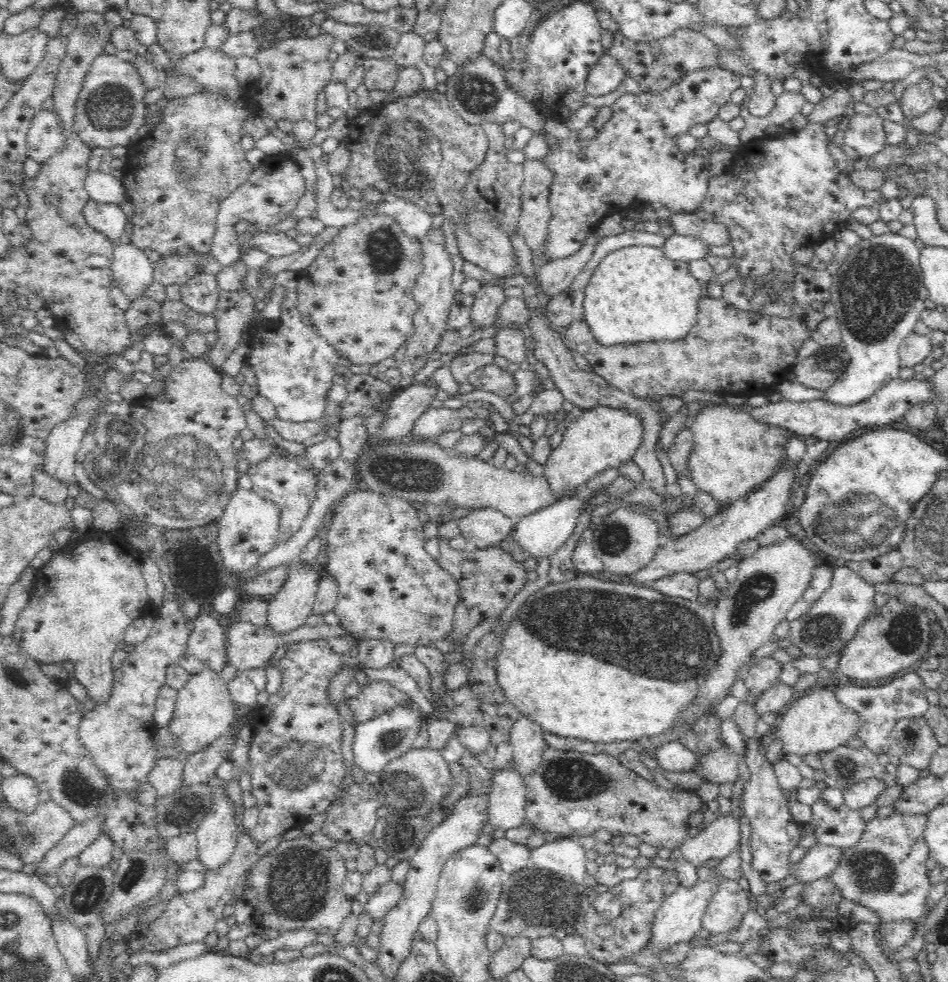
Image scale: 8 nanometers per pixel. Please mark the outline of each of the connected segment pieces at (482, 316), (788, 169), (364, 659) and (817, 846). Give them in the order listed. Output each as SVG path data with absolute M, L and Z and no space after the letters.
M484 284L475 294L475 298L470 310L470 320L475 330L484 330L490 326L496 327L500 320L500 307L507 299L502 287Z
M810 124L799 132L784 137L749 140L748 143L741 144L729 170L709 180L704 200L694 213L704 220L720 220L729 228L729 244L735 248L733 257L729 259L742 276L746 277L747 273L758 276L771 269L782 277L787 276L793 269L792 253L797 247L814 245L829 237L831 230L845 224L855 208L879 207L888 200L880 189L872 190L872 196L870 192L862 192L862 189L858 189L840 172L827 147L829 138L823 133L826 126L827 124Z
M362 638L358 643L360 666L385 668L394 660L394 648L390 638Z
M815 843L796 865L791 865L790 874L796 874L800 883L829 877L840 864L845 849L833 844Z

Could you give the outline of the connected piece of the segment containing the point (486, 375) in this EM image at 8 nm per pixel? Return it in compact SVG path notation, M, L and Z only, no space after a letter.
M496 364L477 368L469 382L481 390L494 392L502 397L512 394L517 389L517 382L511 371L503 370Z

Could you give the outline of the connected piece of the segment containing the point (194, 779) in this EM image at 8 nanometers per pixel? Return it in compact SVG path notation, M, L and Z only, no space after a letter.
M222 738L222 742L214 741L209 743L205 748L200 751L196 751L195 753L189 754L184 760L184 768L182 770L182 778L178 780L178 786L187 787L191 784L198 784L198 782L207 782L209 781L209 777L212 776L213 773L216 773L218 766L223 762L228 760L230 756L226 756L222 754L223 746L221 744L224 742Z

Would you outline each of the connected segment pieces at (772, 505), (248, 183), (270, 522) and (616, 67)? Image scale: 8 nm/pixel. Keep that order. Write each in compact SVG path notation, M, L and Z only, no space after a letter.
M792 462L769 479L762 488L752 491L748 496L736 500L728 508L720 509L717 515L706 519L698 528L688 532L685 536L669 540L658 550L654 561L642 571L628 576L628 582L634 584L649 584L675 573L696 573L701 570L711 569L717 563L737 553L742 542L756 539L756 536L765 532L768 527L785 514L785 504L792 484Z
M291 152L280 155L270 155L265 158L256 170L252 170L245 182L232 191L218 206L214 220L215 230L211 242L211 254L216 260L226 266L239 258L236 223L246 220L258 223L266 229L289 218L289 214L297 208L300 198L307 191L306 182L302 176L300 166L295 162Z
M238 486L231 492L230 500L216 521L218 530L215 537L224 566L238 574L255 568L258 560L271 550L279 526L279 513L278 509L254 491Z
M607 53L590 72L588 93L593 97L612 94L628 77L630 77L630 69L626 69L622 61Z

